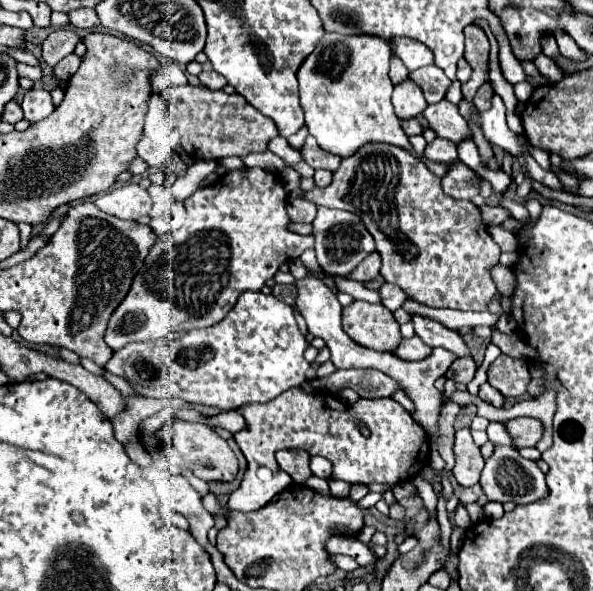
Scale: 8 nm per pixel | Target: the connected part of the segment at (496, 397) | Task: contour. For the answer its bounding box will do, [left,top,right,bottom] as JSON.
[478,382,504,406]

